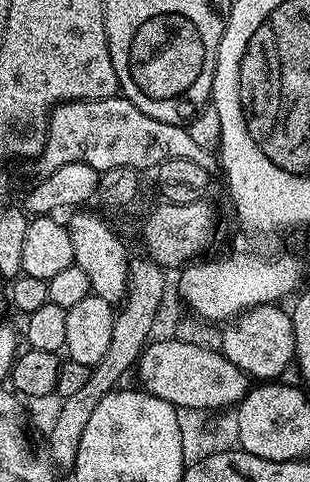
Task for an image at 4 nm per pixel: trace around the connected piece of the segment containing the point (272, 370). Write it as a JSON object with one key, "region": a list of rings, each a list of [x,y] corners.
{"region":[[[278,304],[254,306],[251,310],[243,310],[241,314],[225,323],[226,331],[222,334],[220,352],[236,368],[240,368],[251,379],[274,378],[286,369],[291,369],[294,356],[294,319],[289,313],[282,311]]]}

